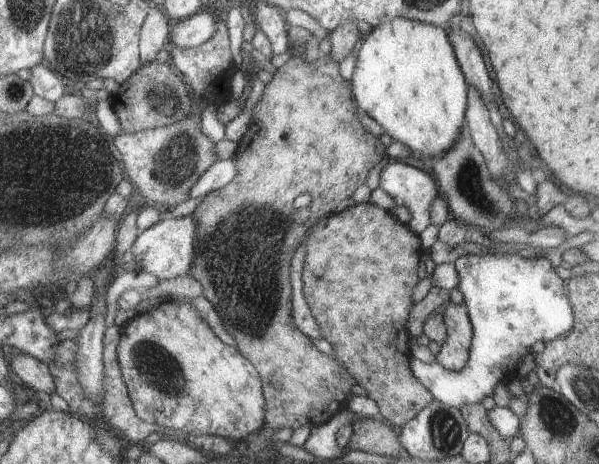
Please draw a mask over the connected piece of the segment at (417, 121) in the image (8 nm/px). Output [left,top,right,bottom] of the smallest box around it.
[351,19,471,161]

